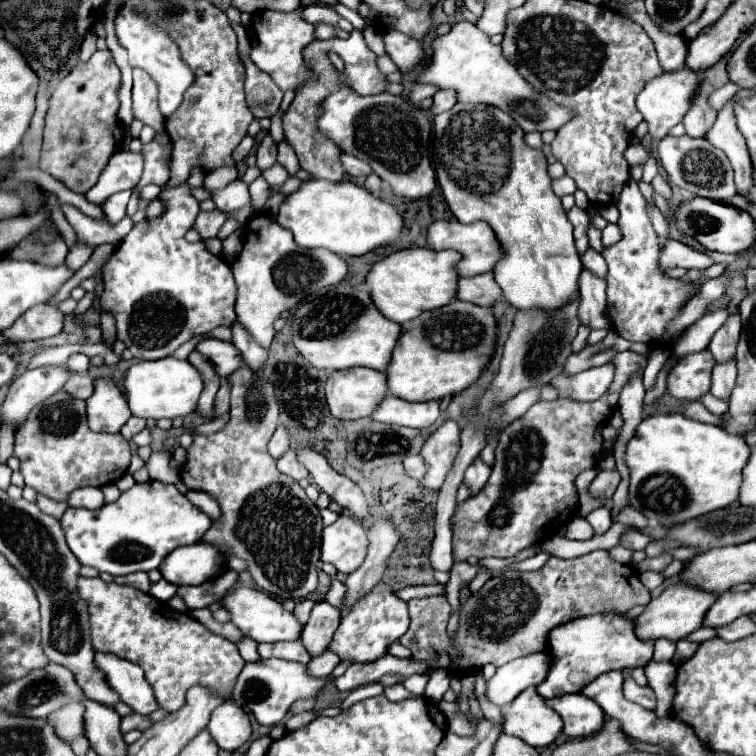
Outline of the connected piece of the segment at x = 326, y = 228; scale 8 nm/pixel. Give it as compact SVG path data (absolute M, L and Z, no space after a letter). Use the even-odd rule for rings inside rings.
M324 179L304 181L296 193L288 195L286 203L282 203L278 211L278 223L284 229L292 231L294 241L300 247L324 247L342 257L364 255L374 251L376 247L388 245L396 241L404 229L404 217L392 203L372 195L356 183L330 183Z

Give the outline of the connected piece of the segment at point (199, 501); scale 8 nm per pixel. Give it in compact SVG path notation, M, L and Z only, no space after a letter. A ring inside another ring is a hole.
M190 491L186 494L188 500L204 511L211 519L216 520L221 516L218 503L207 493L201 491Z

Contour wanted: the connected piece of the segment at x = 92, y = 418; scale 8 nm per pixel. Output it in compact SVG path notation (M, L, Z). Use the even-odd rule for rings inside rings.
M108 377L94 379L94 393L86 399L86 413L90 429L104 433L118 433L132 417L122 391Z

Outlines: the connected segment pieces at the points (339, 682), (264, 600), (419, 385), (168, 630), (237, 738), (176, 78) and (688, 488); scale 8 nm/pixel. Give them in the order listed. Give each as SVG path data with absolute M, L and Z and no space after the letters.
M382 655L380 659L372 663L352 663L342 677L336 679L336 687L340 691L352 691L362 687L364 683L376 683L386 673L400 673L400 675L414 675L432 671L432 667L426 667L424 663L412 663L410 659L398 659L392 655Z
M250 587L232 589L228 591L228 595L222 597L220 605L230 613L230 623L234 623L246 637L254 639L256 643L292 641L298 639L302 633L302 623L298 623L294 613L288 613L278 599L260 589L250 589Z
M454 301L440 309L426 311L414 321L410 321L398 339L398 345L392 353L392 363L386 371L388 391L406 401L430 401L430 399L442 399L446 395L452 397L478 381L478 377L482 375L482 371L488 367L488 363L496 353L496 343L498 343L498 321L492 309L476 307L474 303L466 301Z
M78 577L78 595L88 605L92 647L138 663L154 689L160 709L178 711L186 703L186 691L196 685L230 699L236 677L244 667L244 659L232 641L210 633L196 619L176 613L166 603L134 587L104 583L100 577Z
M226 701L212 711L208 731L220 749L238 751L250 739L250 717L242 711L242 707Z
M126 3L116 17L116 35L120 39L120 45L124 45L130 53L130 65L146 69L160 89L160 113L168 117L172 111L176 111L184 99L184 91L194 83L194 75L188 69L188 65L180 57L180 49L176 43L158 27L150 25L144 15L134 11L134 3Z
M680 413L646 417L636 427L634 437L626 443L624 461L630 469L628 501L634 509L644 513L650 523L658 523L666 527L700 517L716 509L724 509L738 499L742 485L742 467L746 465L748 457L750 457L750 449L746 441L738 435L728 435L718 425L686 419Z

